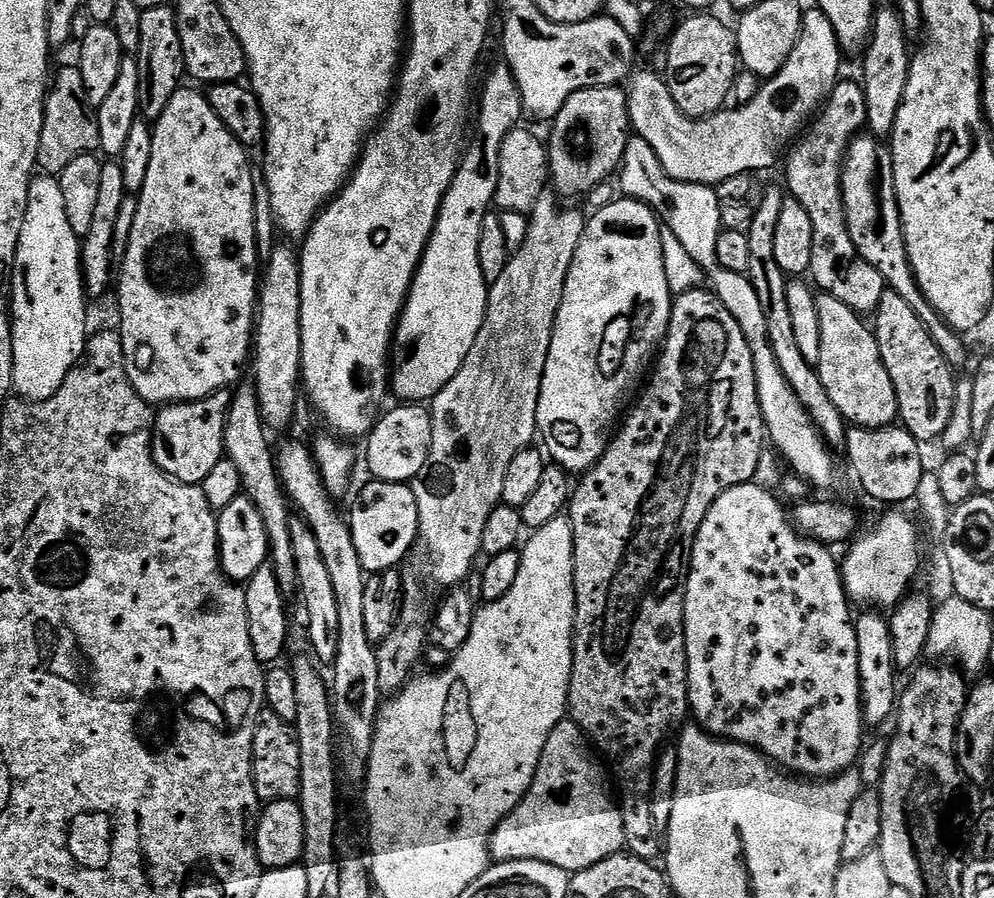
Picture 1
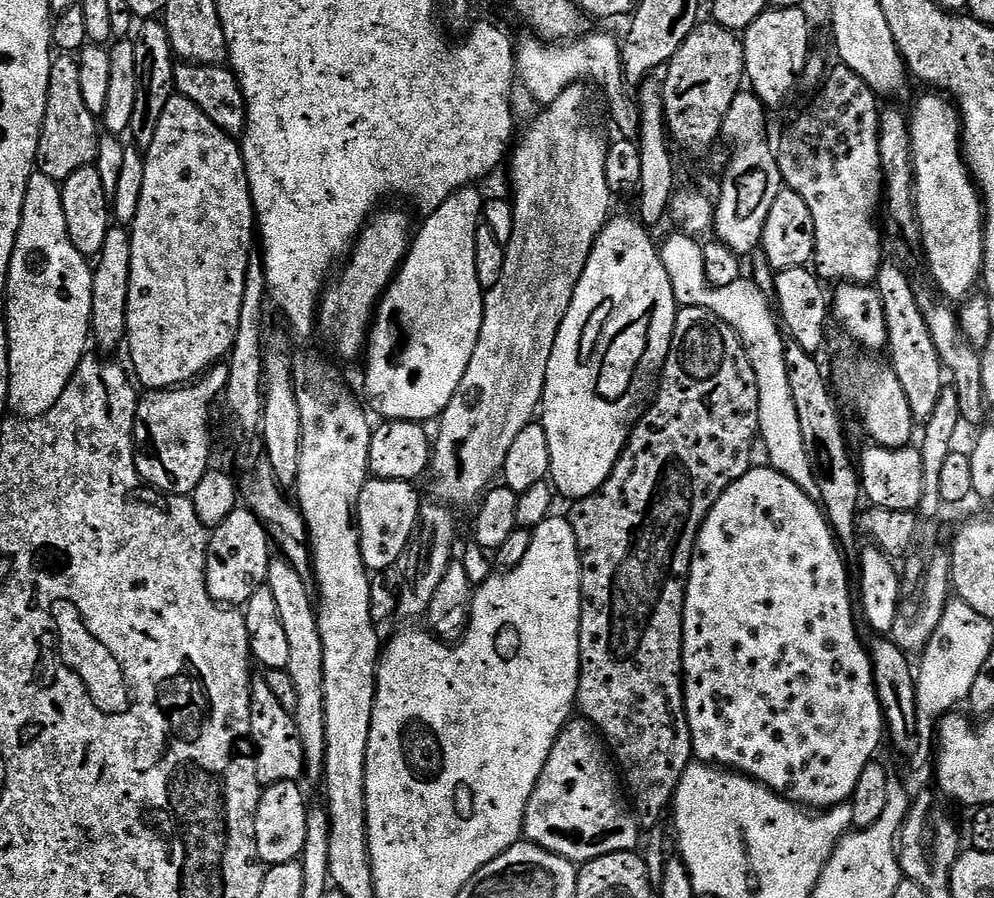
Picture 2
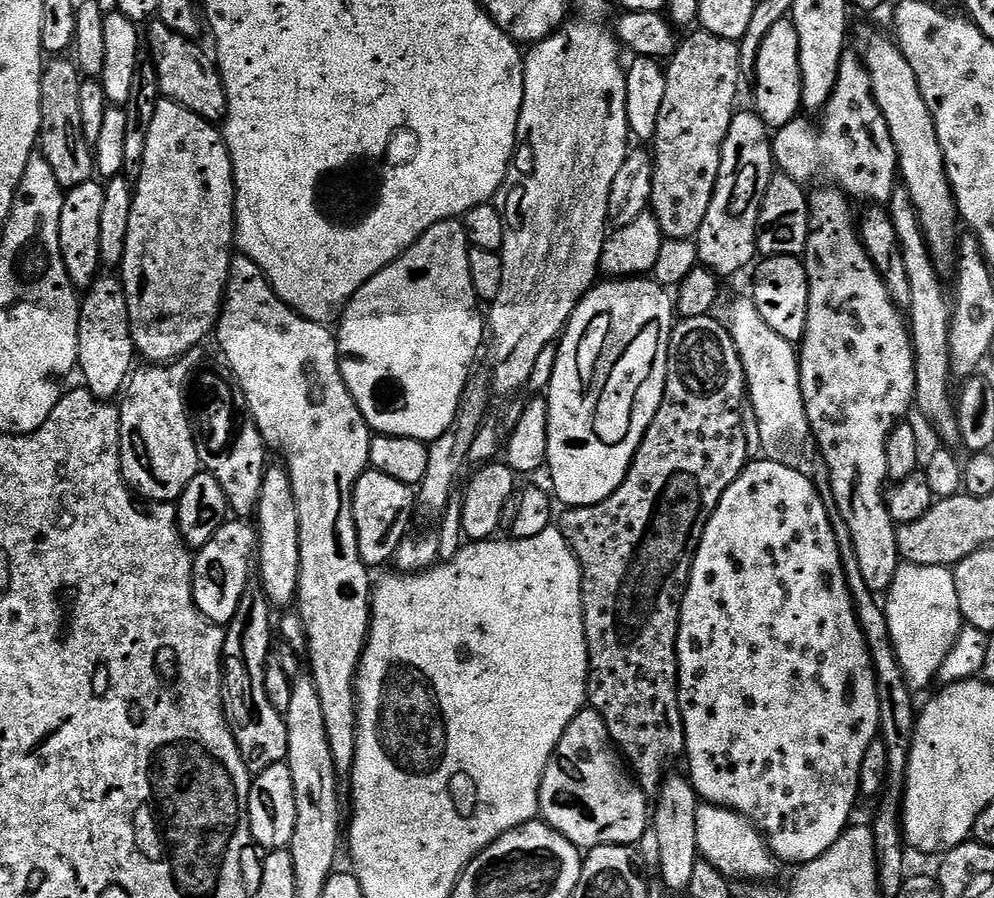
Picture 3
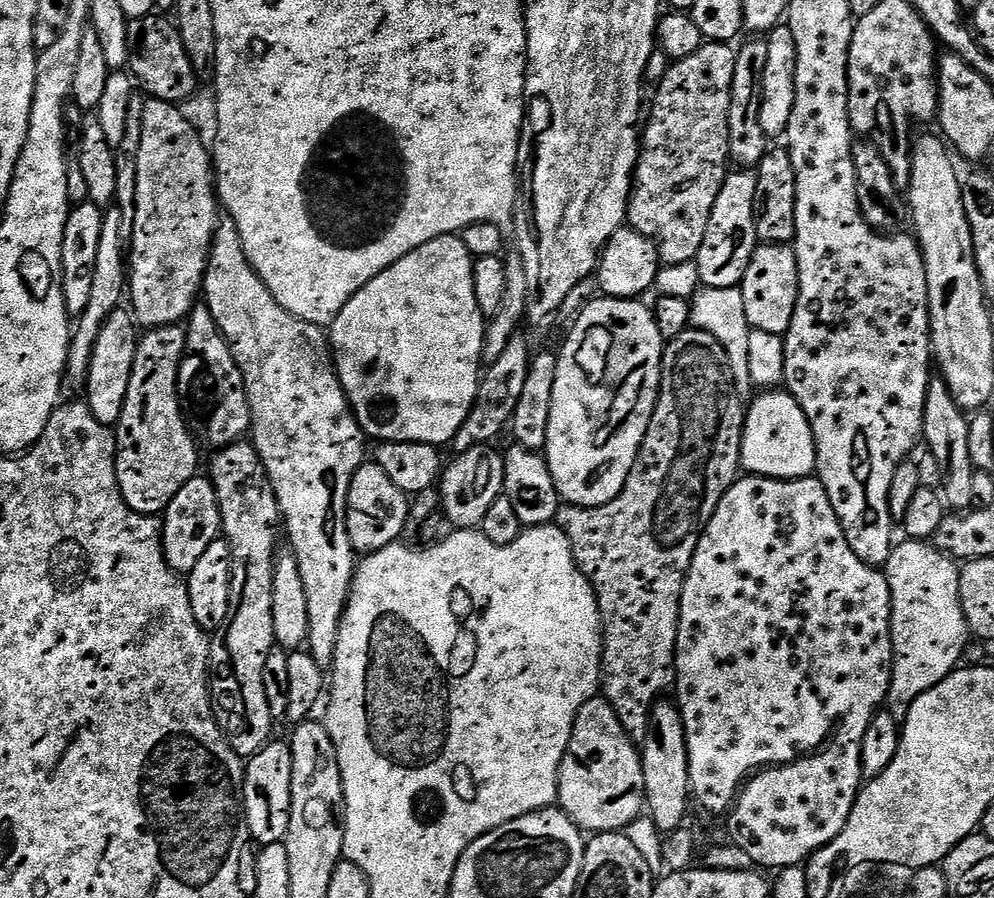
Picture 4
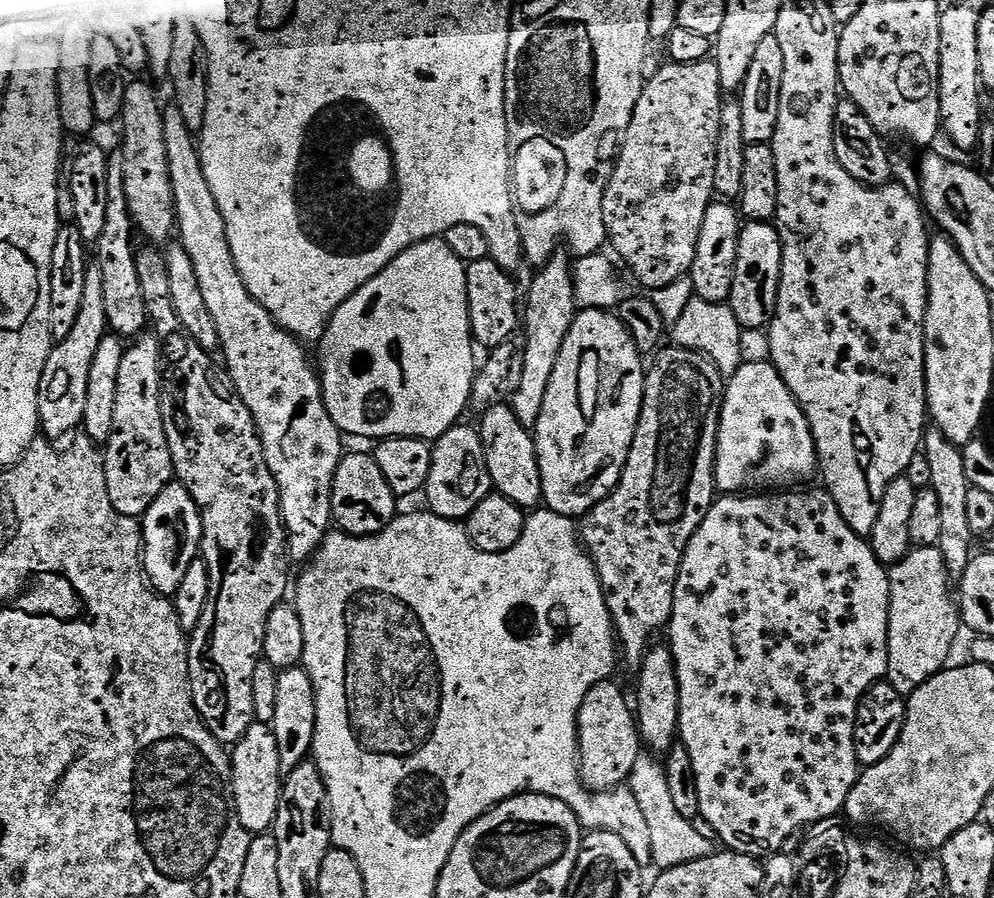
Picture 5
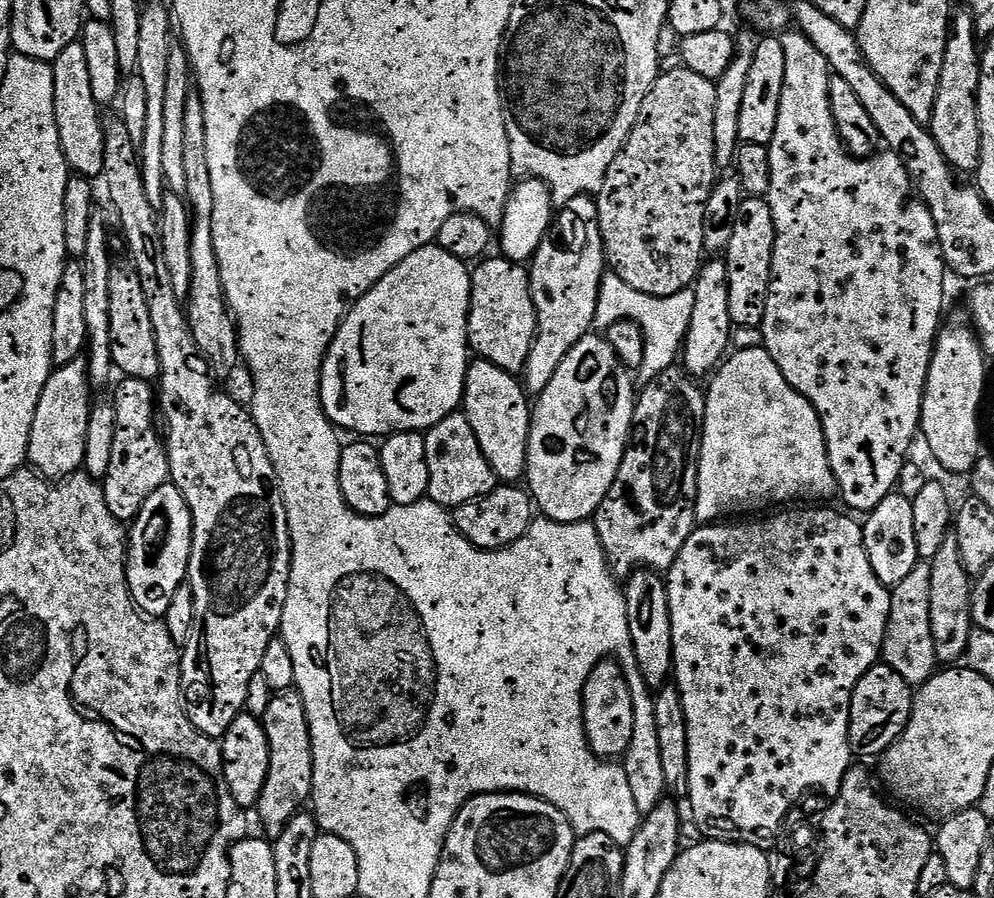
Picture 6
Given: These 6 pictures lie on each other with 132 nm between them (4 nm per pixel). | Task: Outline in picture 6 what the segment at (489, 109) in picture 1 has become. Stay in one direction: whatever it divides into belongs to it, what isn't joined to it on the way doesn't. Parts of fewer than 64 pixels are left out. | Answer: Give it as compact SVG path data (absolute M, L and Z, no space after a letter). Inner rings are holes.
M433 242L425 246L425 248L419 248L414 250L414 254L410 254L410 258L403 260L398 266L394 266L394 270L390 270L377 282L372 289L370 289L366 295L364 295L357 304L353 304L348 310L348 315L345 316L342 323L340 323L340 329L336 332L334 342L330 346L330 350L324 355L324 369L320 371L320 401L324 407L324 412L328 416L328 419L336 425L337 429L343 430L344 428L348 432L357 432L357 437L360 438L376 438L372 436L380 436L379 438L387 438L392 435L393 432L419 432L423 433L425 430L434 427L438 422L442 422L442 418L452 415L461 407L464 398L464 383L466 382L466 374L468 373L468 366L470 363L470 349L468 347L468 311L470 310L470 298L472 297L472 273L469 265L463 260L454 258L454 254L450 254L446 250L442 250L440 245Z

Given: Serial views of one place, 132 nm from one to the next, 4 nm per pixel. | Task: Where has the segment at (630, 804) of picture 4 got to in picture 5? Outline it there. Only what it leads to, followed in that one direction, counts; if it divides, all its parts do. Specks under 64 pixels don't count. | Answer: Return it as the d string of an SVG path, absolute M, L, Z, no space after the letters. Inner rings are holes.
M612 678L597 680L596 685L588 689L576 723L576 737L580 743L580 778L584 787L594 792L619 789L627 781L642 752L633 705L614 681Z

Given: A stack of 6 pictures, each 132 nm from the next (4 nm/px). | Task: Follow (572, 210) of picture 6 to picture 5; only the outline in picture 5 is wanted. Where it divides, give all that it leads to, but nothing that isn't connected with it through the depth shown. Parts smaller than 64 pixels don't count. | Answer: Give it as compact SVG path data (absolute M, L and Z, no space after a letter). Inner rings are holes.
M557 254L537 272L540 273L533 278L528 292L526 288L526 311L522 316L526 323L526 332L528 328L528 341L522 344L525 358L522 382L510 399L510 406L530 430L535 429L540 420L542 406L546 402L546 390L550 386L558 354L562 354L566 336L570 334L572 324L578 315L578 284L574 279L574 268L570 260L568 264L563 254Z

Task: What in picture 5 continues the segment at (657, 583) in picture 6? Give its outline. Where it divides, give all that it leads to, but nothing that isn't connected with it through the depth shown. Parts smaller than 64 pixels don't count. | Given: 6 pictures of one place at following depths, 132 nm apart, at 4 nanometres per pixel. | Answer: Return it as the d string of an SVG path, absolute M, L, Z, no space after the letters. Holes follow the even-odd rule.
M649 647L648 651L644 653L642 667L639 669L639 671L641 670L640 677L636 680L634 715L640 729L641 741L653 753L667 754L677 743L680 730L680 687L671 647L656 647Z

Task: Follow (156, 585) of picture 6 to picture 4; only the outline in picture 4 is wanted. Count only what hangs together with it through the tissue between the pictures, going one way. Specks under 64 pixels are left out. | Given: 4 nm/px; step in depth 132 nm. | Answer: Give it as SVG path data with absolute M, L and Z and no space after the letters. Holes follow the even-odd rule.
M197 474L190 482L186 482L186 486L182 486L182 490L178 490L178 494L174 494L174 498L162 513L165 562L181 574L192 572L198 558L206 554L206 546L217 540L221 532L220 507L214 486L207 475Z

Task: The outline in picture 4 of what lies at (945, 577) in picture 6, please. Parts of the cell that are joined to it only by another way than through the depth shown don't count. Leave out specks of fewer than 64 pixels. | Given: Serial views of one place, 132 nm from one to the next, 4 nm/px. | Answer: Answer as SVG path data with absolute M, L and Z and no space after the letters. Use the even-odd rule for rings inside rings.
M939 378L928 381L926 402L924 403L924 430L923 443L928 443L927 451L938 462L940 471L940 499L944 502L945 509L964 510L972 504L974 498L974 469L970 458L970 430L968 429L969 417L965 409L954 402L946 382Z

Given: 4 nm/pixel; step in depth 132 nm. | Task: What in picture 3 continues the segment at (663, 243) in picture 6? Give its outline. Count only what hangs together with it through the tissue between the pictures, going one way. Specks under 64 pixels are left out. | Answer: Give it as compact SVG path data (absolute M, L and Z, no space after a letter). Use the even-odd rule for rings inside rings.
M703 30L693 31L679 41L676 53L666 64L666 94L661 113L658 114L654 137L653 194L650 211L656 216L658 226L667 239L690 240L702 226L706 210L710 210L710 198L718 182L718 166L722 158L722 142L730 130L730 122L737 111L740 91L740 45L735 40L718 38Z

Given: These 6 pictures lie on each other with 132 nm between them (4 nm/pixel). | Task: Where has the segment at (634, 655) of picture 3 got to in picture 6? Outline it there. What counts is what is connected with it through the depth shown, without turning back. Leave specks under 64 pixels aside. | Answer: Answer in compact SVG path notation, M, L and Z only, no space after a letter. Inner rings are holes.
M673 366L639 389L628 449L614 486L594 517L608 551L608 566L617 578L628 578L642 568L672 568L686 538L698 527L696 495L706 392L696 384L683 367Z

